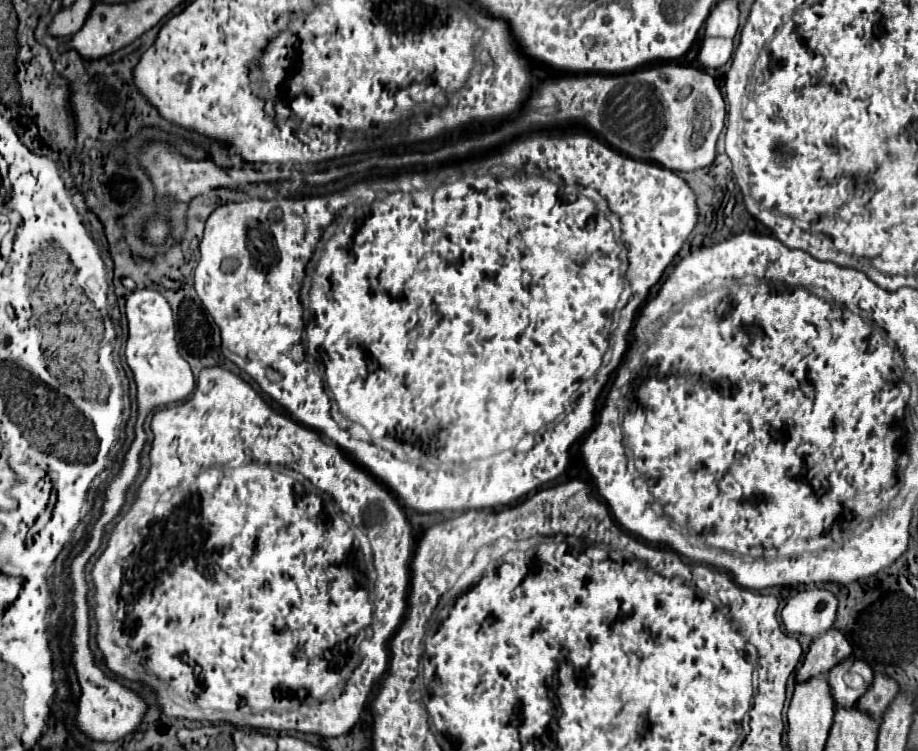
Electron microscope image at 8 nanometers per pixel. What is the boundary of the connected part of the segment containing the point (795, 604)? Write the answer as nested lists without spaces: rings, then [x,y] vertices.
[[[806,586],[806,590],[798,590],[794,598],[788,600],[782,610],[782,622],[788,632],[816,638],[832,628],[836,606],[838,600],[830,590]]]

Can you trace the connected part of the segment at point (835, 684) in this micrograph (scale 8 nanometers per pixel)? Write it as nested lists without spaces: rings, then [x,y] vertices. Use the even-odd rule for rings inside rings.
[[[846,658],[840,664],[836,664],[828,672],[828,682],[832,688],[832,694],[836,698],[836,706],[854,706],[858,698],[866,692],[866,686],[870,686],[872,668],[862,658]]]

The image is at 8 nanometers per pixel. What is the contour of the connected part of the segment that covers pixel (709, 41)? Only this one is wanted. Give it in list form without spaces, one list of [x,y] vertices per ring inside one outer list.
[[[706,38],[700,50],[700,64],[706,70],[716,70],[732,56],[734,42],[730,38]]]

